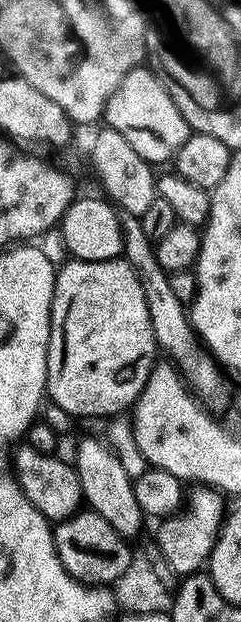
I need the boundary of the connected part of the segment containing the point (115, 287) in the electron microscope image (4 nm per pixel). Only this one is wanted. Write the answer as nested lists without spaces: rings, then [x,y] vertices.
[[[67,258],[62,265],[58,265],[55,273],[55,293],[51,303],[51,337],[47,347],[47,390],[46,395],[54,407],[65,410],[68,417],[75,416],[107,416],[115,418],[134,405],[136,398],[141,394],[141,390],[147,381],[147,375],[155,367],[157,360],[157,345],[153,334],[153,322],[149,322],[149,306],[145,306],[145,290],[141,290],[141,282],[133,270],[133,266],[128,264],[126,259],[118,260],[98,260],[89,262],[88,260],[77,260]]]

